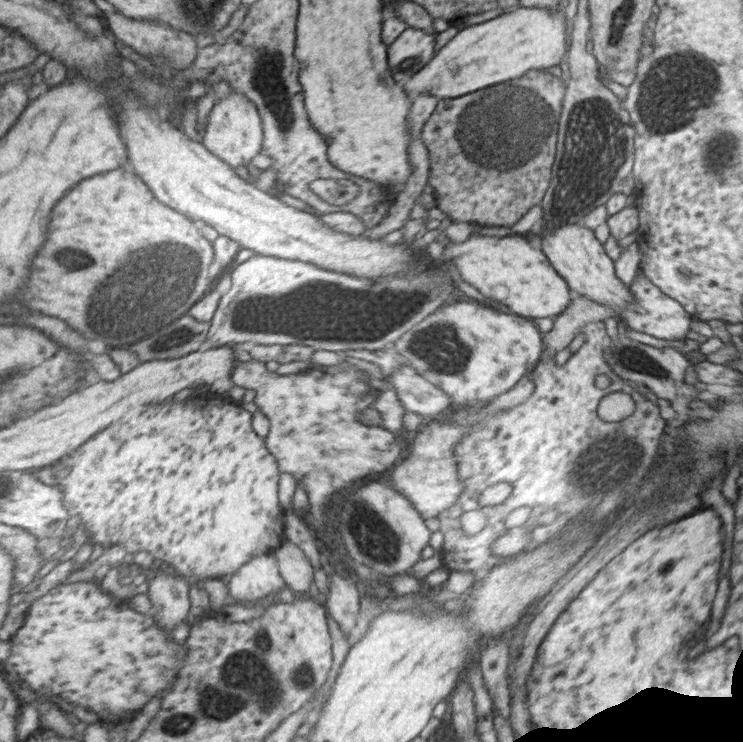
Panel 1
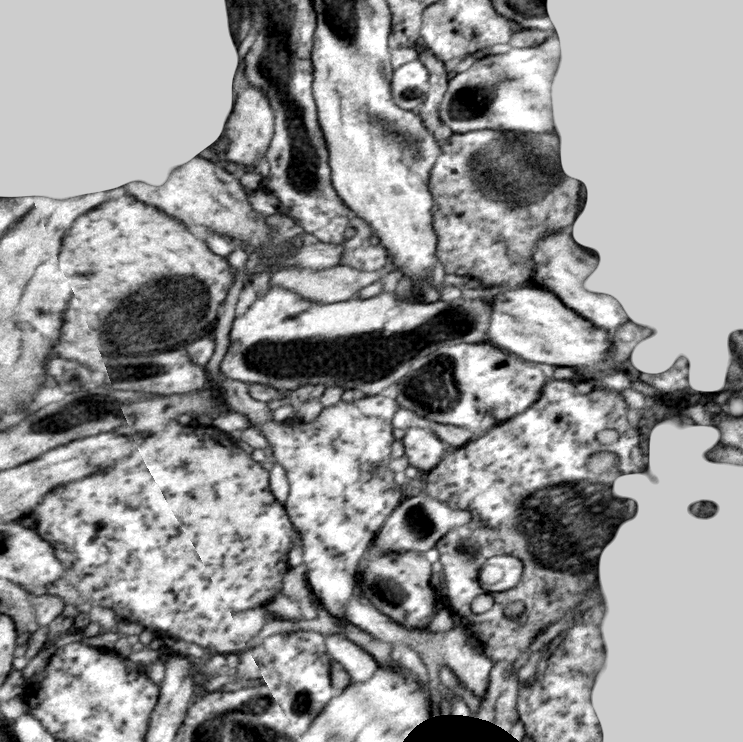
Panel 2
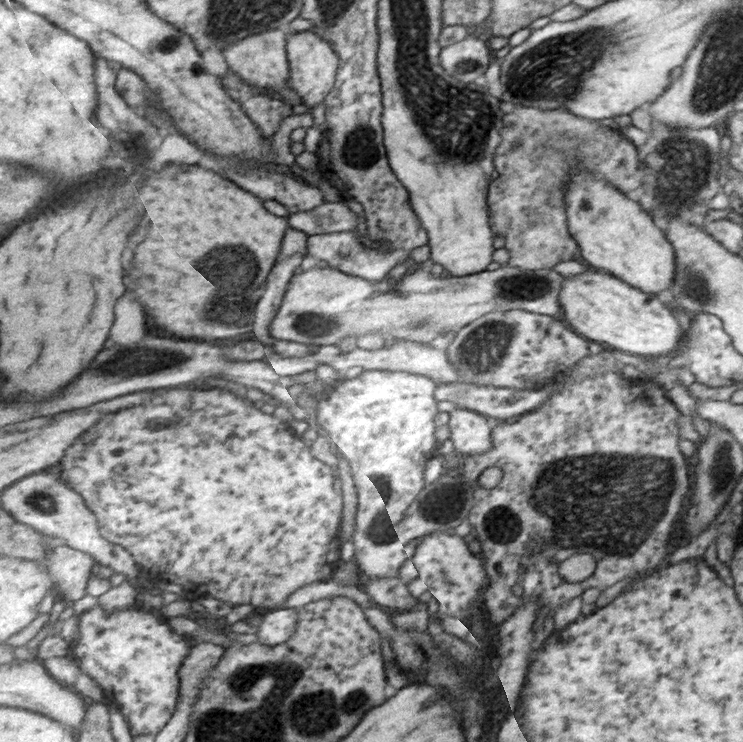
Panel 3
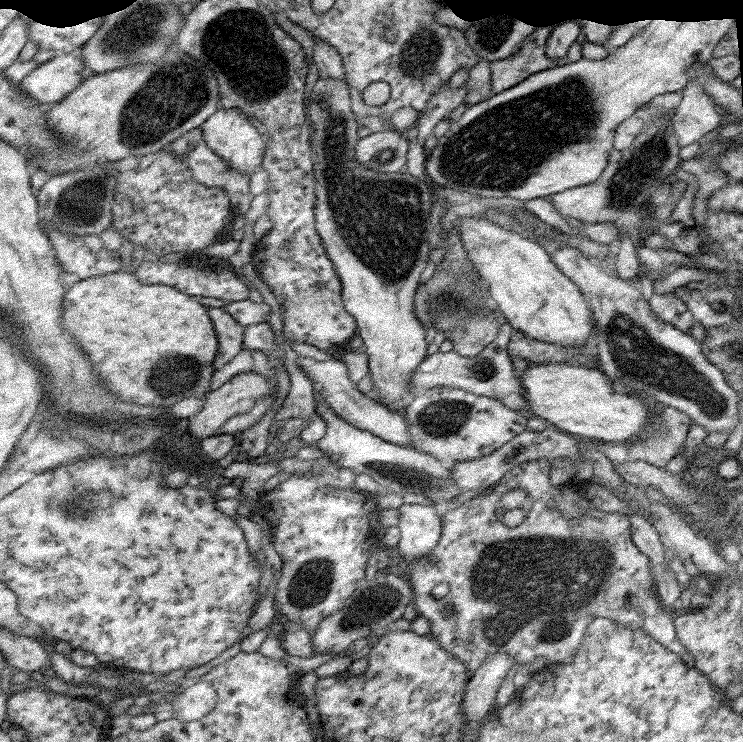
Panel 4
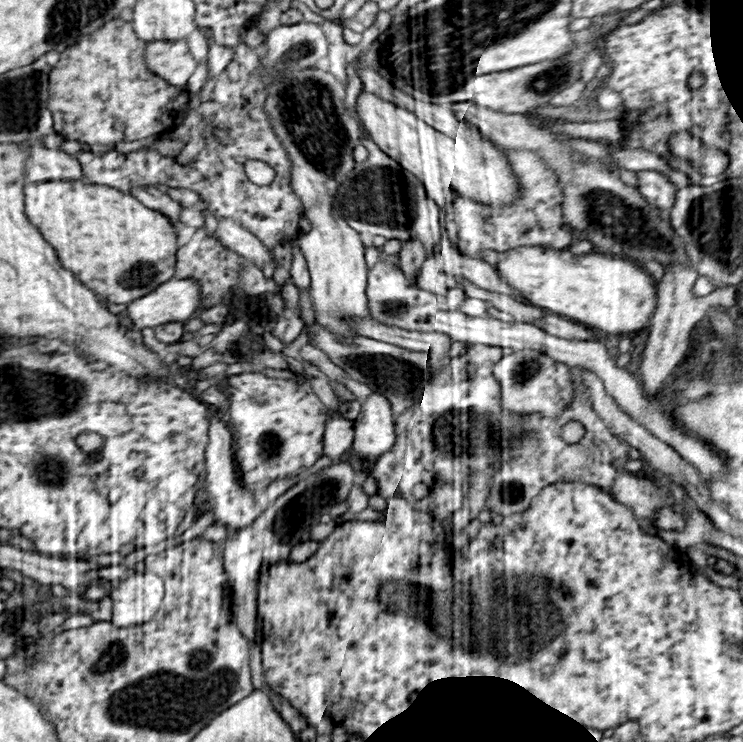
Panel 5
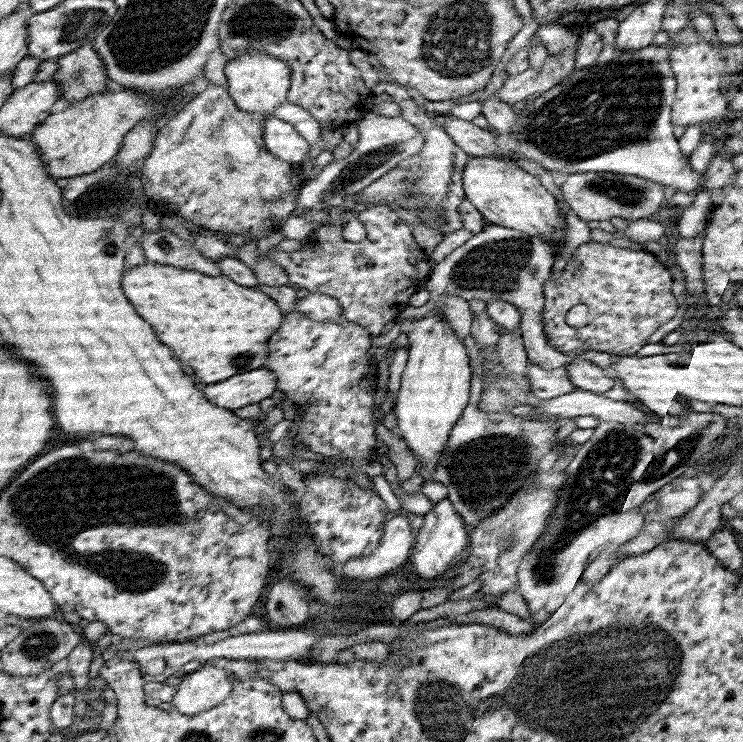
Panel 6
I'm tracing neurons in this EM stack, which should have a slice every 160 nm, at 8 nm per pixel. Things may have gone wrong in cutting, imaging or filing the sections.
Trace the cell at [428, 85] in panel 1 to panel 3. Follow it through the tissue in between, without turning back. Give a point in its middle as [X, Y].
[614, 58]

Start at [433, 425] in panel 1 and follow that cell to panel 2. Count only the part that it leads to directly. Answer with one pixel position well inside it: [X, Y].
[420, 522]

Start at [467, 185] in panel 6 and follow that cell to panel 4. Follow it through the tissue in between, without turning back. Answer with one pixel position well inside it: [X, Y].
[534, 296]

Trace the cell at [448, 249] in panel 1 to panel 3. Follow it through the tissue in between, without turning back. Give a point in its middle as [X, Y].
[623, 320]

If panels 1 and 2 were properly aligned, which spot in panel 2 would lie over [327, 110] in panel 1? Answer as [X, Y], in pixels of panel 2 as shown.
[333, 131]

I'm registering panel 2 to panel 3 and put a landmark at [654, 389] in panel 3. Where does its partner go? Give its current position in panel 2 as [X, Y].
[614, 409]

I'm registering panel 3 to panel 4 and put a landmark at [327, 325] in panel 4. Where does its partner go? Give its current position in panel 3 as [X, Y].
[396, 234]

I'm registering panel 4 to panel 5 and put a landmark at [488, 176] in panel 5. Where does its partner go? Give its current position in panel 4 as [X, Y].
[549, 296]

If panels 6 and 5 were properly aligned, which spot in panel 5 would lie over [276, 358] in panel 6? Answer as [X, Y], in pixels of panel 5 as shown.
[185, 274]

